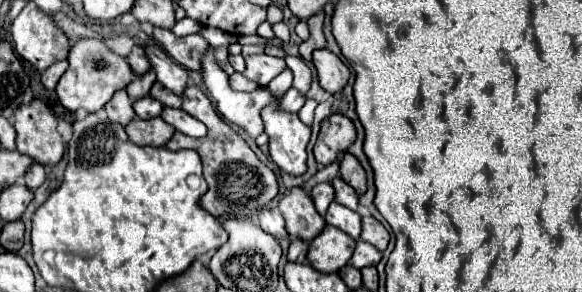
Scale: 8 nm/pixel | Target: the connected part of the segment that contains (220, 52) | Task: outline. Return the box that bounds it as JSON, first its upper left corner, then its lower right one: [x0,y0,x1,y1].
[215,46,235,76]

